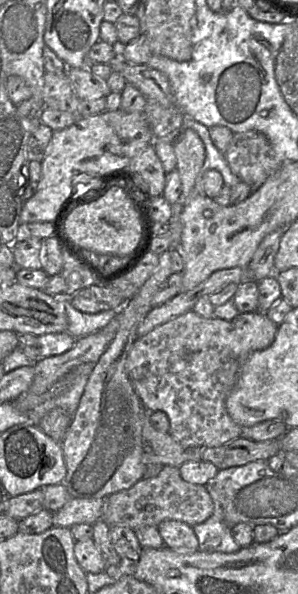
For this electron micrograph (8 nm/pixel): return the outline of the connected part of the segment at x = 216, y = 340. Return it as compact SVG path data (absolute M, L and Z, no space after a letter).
M188 311L137 338L126 359L128 378L148 412L163 411L169 419L168 433L184 446L219 447L241 437L245 430L235 423L226 409L226 398L234 388L244 361L255 351L268 348L278 325L265 312L249 312L230 321L206 319Z

